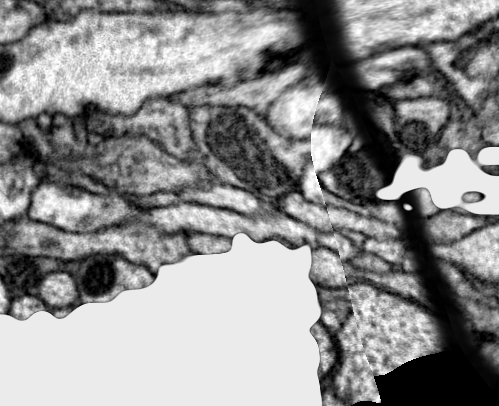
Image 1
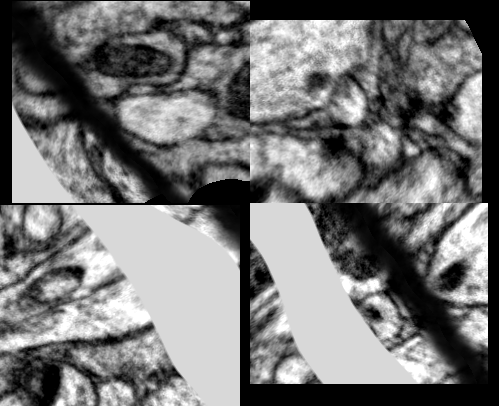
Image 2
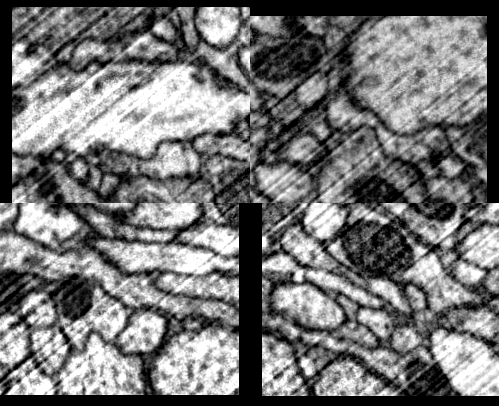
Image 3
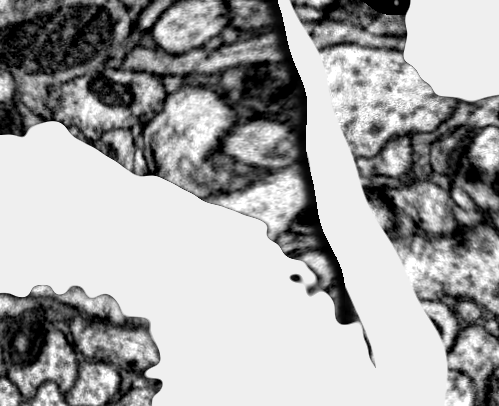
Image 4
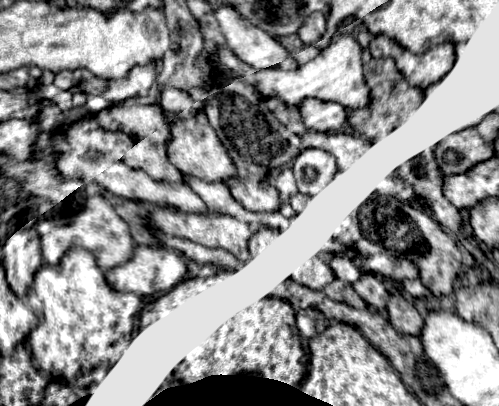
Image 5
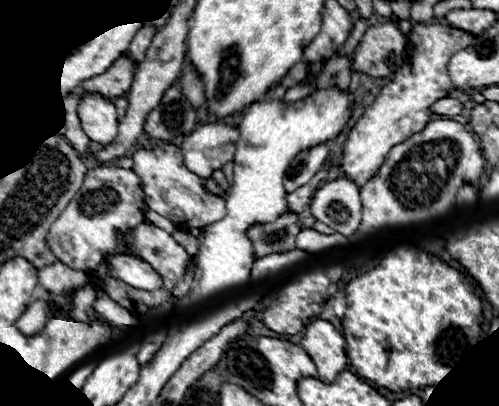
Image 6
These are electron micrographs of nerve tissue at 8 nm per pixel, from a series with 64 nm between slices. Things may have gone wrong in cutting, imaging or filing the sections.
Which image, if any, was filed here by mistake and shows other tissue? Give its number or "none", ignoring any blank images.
none

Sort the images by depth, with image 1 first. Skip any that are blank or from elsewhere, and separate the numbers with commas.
1, 3, 5, 6, 4, 2

